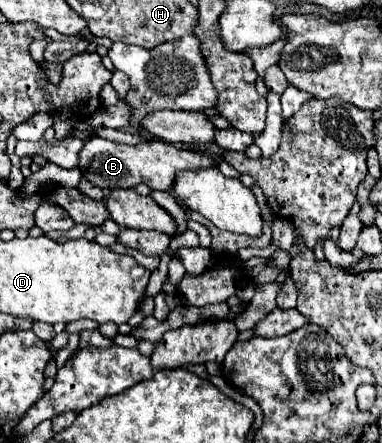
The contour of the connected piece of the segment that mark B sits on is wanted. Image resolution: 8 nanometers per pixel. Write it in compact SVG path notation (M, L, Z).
M93 137L85 141L81 153L79 153L79 171L81 175L101 187L101 189L113 189L113 187L135 187L139 183L147 183L151 189L157 191L171 191L175 173L181 169L203 169L203 167L213 167L213 159L201 153L193 153L187 149L177 149L169 143L163 141L149 141L149 143L139 143L139 145L123 145L123 143L113 143L101 137Z

